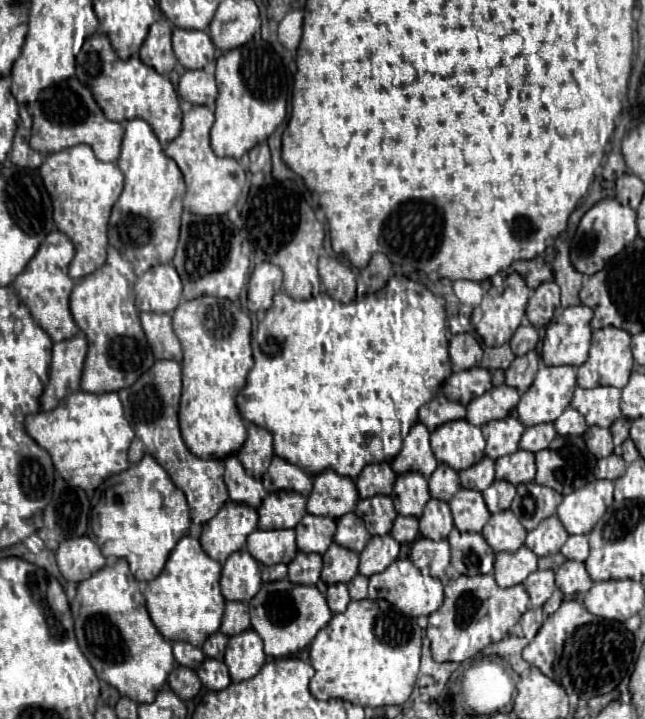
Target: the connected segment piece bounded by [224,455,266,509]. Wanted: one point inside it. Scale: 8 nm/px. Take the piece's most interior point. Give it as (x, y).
(243, 489)

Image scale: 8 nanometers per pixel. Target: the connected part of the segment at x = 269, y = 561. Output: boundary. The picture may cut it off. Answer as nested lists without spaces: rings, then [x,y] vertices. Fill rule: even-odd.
[[[256,529],[254,533],[250,533],[246,549],[262,565],[278,565],[278,563],[288,565],[298,551],[296,533],[294,529],[280,529],[280,531]]]

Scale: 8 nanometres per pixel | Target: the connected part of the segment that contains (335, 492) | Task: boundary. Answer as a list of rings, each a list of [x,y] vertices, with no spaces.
[[[322,471],[314,477],[314,489],[308,497],[308,513],[338,519],[356,509],[358,489],[350,477],[334,471]]]

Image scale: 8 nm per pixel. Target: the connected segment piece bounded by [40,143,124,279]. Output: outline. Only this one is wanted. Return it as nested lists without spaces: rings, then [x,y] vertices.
[[[74,145],[70,149],[52,153],[40,167],[44,187],[50,193],[54,223],[70,237],[76,247],[76,255],[70,263],[70,277],[80,279],[102,267],[108,249],[108,219],[114,203],[124,189],[124,177],[116,163],[104,163],[94,157],[88,145]]]

